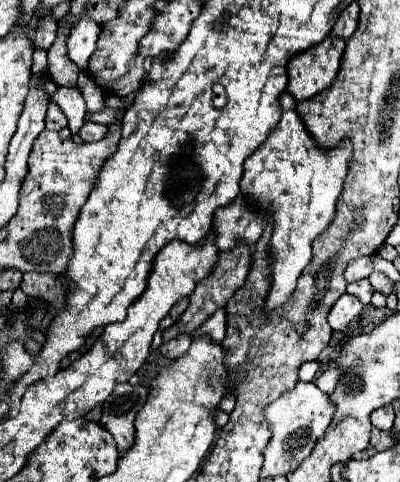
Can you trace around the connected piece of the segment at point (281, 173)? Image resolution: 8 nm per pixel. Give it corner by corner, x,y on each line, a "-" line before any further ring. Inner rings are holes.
289,93
281,95
281,109
283,115
279,119
279,125
267,135
267,141
245,161
245,171
241,179
241,193
259,209
265,209
265,213
273,219
273,235
271,235
271,279
273,287
267,297
267,309
281,307
293,293
299,273
307,263
311,261
311,243
313,239
327,229
327,225
335,217
335,205
343,189
343,181
349,169
351,161
351,143
345,139
339,143
339,147
323,151
313,141
313,137
303,127
301,117
295,111
295,99

